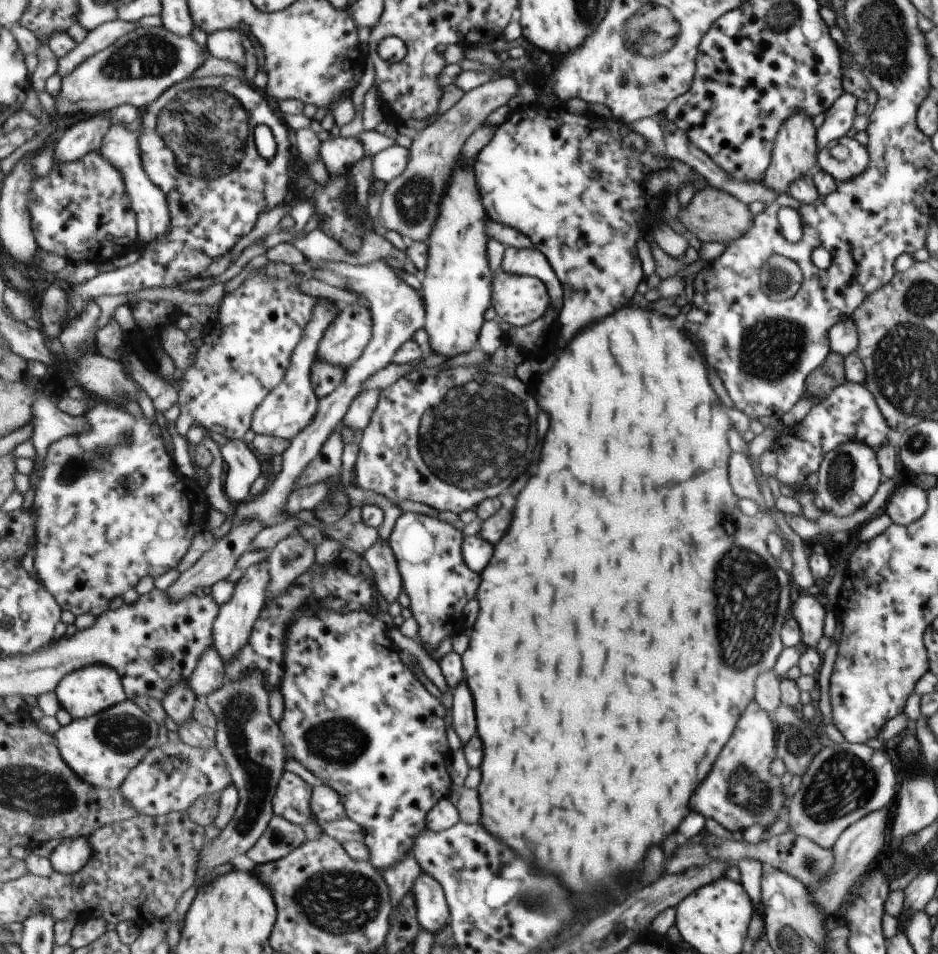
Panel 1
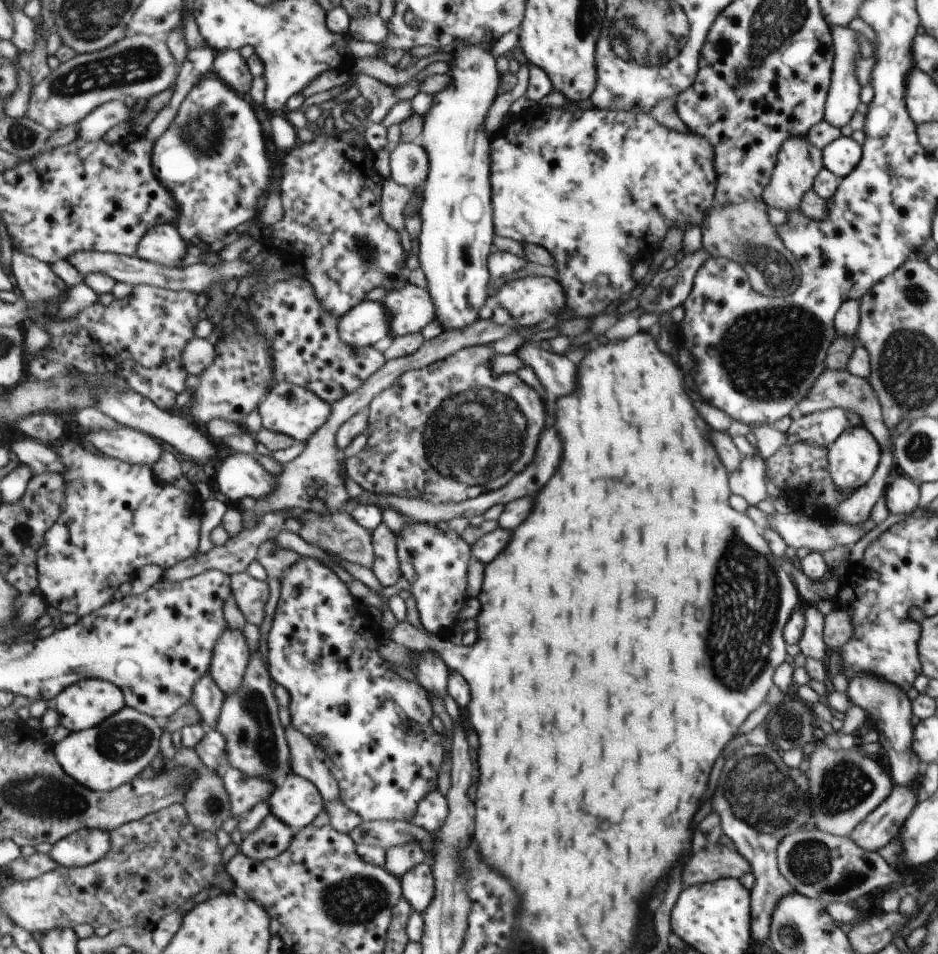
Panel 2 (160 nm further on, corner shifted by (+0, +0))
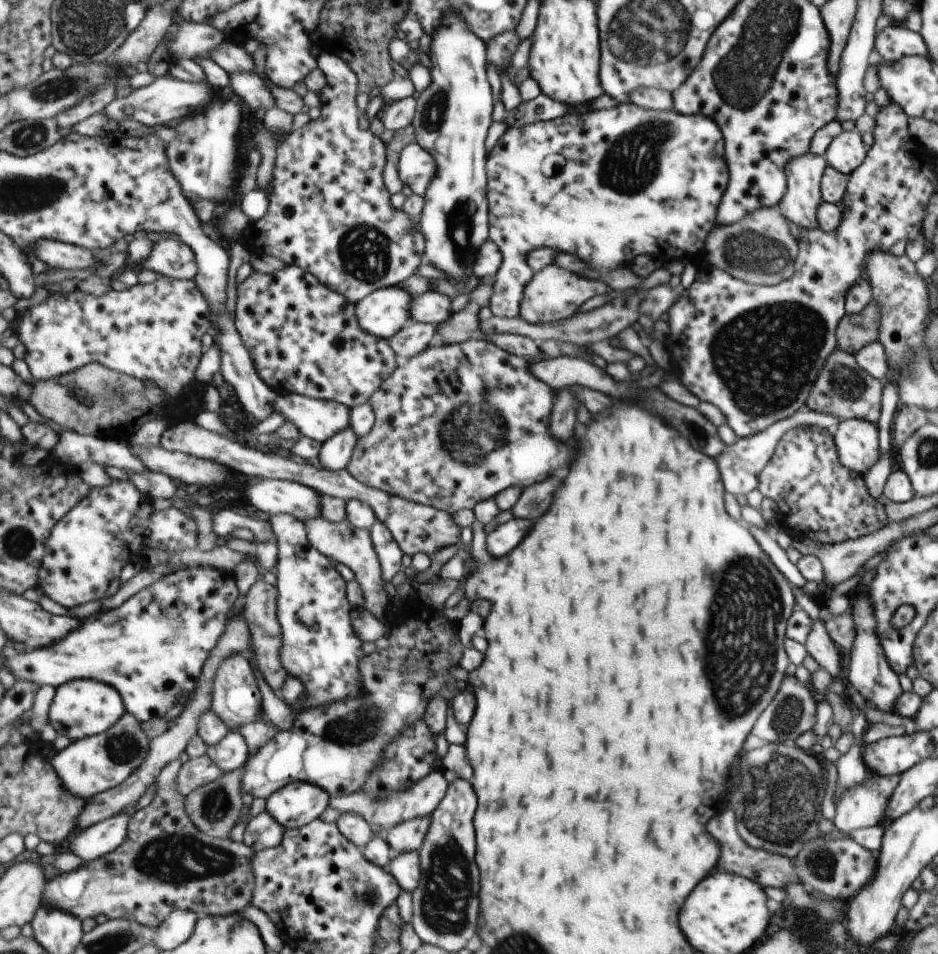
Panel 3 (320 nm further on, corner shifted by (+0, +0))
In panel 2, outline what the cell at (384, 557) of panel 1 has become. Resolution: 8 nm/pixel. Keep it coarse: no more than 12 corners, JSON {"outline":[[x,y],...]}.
{"outline":[[381,523],[372,534],[381,586],[403,580],[398,536]]}

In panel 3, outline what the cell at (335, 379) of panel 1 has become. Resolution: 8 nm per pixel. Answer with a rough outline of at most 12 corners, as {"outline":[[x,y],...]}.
{"outline":[[253,270],[234,318],[273,390],[371,401],[397,370],[357,304]]}

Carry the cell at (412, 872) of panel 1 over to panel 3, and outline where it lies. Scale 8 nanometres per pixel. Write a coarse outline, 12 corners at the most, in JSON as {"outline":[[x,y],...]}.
{"outline":[[432,817],[390,828],[386,839],[397,853],[419,851]]}

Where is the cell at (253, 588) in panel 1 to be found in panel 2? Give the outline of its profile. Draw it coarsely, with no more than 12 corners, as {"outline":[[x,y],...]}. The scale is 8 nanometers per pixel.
{"outline":[[229,627],[216,644],[210,670],[227,695],[243,685],[251,647]]}

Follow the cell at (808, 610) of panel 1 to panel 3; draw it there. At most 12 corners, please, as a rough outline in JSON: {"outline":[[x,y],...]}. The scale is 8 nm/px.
{"outline":[[812,621],[803,645],[831,678],[840,678],[840,651],[822,621]]}

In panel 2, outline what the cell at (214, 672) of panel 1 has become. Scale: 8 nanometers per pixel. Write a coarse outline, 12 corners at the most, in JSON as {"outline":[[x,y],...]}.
{"outline":[[211,676],[201,677],[191,702],[201,725],[218,730],[226,694]]}

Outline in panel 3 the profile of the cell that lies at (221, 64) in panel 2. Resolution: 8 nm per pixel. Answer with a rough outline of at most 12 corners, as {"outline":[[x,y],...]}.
{"outline":[[229,75],[235,93],[255,112],[276,106],[262,75]]}

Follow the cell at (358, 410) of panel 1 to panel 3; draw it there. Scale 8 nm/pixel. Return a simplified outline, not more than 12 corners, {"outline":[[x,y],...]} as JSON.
{"outline":[[351,428],[322,443],[315,462],[347,469],[358,440]]}

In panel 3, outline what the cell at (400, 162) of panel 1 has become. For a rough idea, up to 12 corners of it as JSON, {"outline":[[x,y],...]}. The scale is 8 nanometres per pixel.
{"outline":[[419,143],[402,150],[399,183],[424,197],[437,171]]}

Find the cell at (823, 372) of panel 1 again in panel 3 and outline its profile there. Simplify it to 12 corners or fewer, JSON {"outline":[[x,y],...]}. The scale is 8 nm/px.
{"outline":[[873,298],[843,316],[837,349],[854,355],[878,337],[880,310]]}

